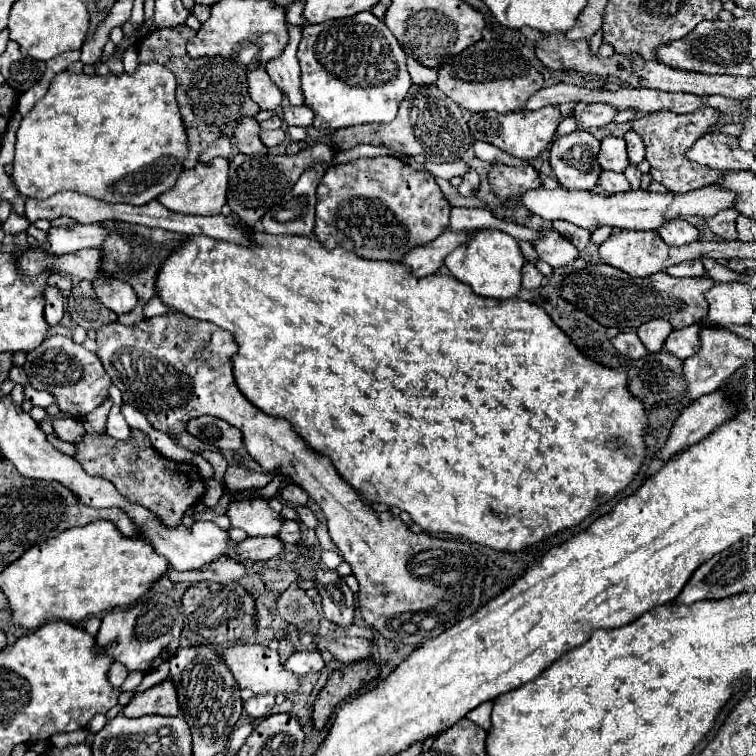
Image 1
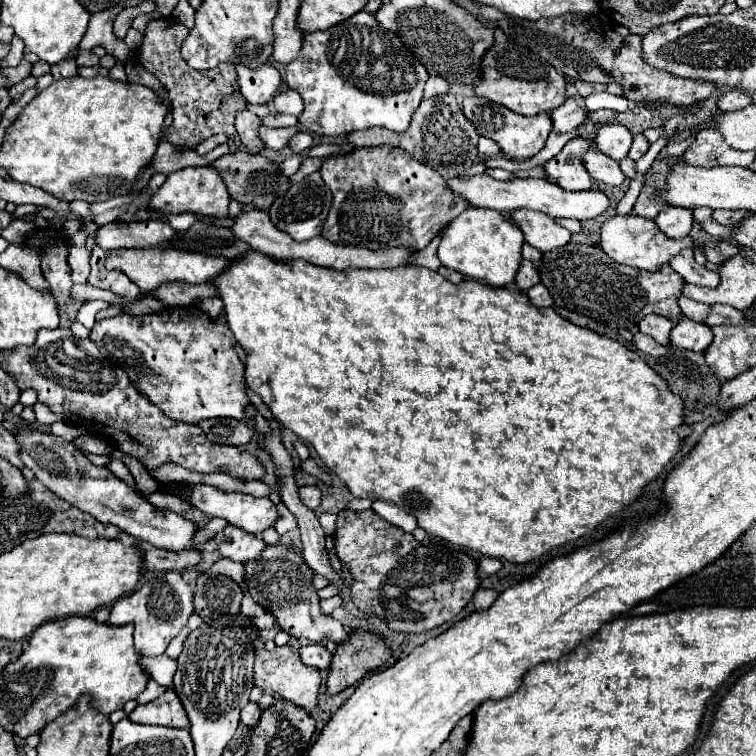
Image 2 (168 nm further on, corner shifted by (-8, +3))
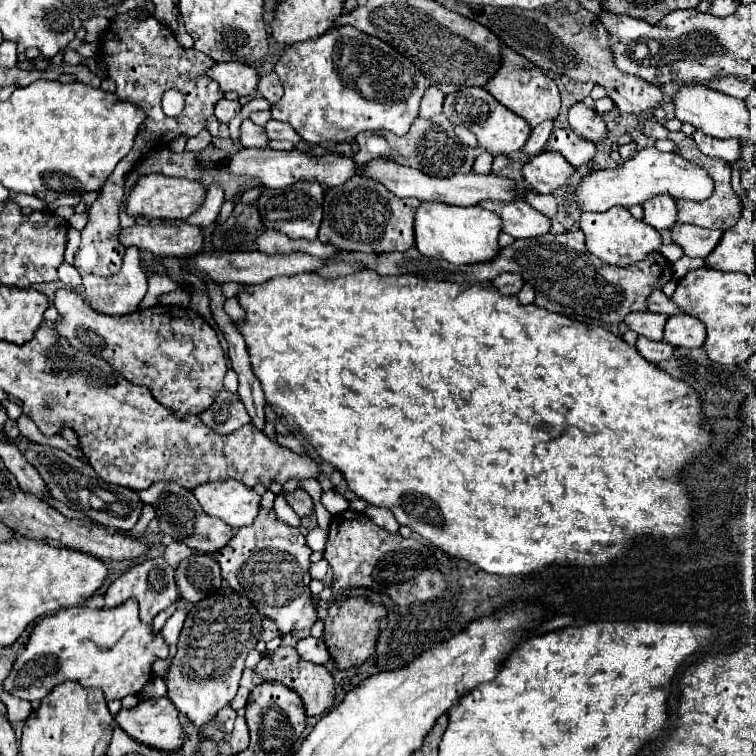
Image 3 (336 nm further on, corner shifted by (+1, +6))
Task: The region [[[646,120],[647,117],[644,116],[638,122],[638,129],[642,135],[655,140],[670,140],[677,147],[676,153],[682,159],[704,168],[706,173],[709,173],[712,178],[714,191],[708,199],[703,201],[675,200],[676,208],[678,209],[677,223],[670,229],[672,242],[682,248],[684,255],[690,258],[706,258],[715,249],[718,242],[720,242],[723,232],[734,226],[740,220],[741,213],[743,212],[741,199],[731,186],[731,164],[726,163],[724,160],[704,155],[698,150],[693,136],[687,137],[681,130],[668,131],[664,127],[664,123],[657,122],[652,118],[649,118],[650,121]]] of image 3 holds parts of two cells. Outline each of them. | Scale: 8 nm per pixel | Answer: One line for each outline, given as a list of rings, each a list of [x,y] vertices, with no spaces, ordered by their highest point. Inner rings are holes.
[[[644,116],[641,118],[640,122],[638,122],[638,129],[642,135],[655,140],[670,140],[677,147],[676,153],[681,156],[682,159],[704,168],[706,173],[709,173],[712,182],[714,183],[714,191],[708,199],[703,201],[691,201],[686,199],[675,200],[676,208],[678,209],[677,222],[698,225],[698,227],[705,227],[708,229],[718,229],[722,232],[734,226],[734,224],[740,220],[743,208],[741,199],[731,186],[731,164],[726,163],[724,160],[718,160],[718,158],[707,157],[704,155],[698,150],[693,136],[687,137],[681,130],[668,131],[668,129],[664,127],[664,123],[657,122],[652,118],[649,118],[650,121],[646,120],[647,117]]]
[[[677,222],[670,229],[672,242],[682,248],[684,255],[693,258],[706,258],[720,242],[723,235],[718,229],[708,229]]]

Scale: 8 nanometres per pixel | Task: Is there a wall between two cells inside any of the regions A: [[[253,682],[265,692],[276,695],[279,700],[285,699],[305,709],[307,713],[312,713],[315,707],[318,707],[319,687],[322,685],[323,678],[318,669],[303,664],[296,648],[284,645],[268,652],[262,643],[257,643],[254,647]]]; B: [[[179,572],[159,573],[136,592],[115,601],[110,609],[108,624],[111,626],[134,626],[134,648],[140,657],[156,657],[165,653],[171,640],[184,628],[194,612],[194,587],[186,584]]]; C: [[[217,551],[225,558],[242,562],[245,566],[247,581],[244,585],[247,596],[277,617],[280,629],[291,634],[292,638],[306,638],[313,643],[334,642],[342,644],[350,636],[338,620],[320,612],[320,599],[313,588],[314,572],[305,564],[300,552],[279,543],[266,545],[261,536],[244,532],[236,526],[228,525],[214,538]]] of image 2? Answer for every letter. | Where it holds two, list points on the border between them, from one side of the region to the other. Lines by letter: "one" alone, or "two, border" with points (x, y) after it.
A: one
B: one
C: two, border (266, 545), (254, 559), (243, 562)

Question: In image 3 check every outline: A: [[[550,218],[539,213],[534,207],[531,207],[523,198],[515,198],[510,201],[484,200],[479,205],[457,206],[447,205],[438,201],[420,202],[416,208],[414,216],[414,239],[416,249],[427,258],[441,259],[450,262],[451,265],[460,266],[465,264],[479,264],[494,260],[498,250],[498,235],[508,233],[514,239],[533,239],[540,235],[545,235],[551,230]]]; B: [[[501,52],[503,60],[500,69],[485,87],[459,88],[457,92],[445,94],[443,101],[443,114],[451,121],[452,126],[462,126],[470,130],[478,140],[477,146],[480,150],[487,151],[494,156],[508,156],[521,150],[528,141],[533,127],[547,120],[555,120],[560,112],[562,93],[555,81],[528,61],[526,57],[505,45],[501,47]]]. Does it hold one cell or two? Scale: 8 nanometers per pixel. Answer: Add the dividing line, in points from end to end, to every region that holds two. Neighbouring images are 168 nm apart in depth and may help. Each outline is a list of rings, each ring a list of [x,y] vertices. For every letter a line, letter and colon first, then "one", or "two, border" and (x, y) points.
A: two, border (478, 205), (490, 209), (501, 220), (501, 231)
B: two, border (484, 88), (520, 116), (531, 128)

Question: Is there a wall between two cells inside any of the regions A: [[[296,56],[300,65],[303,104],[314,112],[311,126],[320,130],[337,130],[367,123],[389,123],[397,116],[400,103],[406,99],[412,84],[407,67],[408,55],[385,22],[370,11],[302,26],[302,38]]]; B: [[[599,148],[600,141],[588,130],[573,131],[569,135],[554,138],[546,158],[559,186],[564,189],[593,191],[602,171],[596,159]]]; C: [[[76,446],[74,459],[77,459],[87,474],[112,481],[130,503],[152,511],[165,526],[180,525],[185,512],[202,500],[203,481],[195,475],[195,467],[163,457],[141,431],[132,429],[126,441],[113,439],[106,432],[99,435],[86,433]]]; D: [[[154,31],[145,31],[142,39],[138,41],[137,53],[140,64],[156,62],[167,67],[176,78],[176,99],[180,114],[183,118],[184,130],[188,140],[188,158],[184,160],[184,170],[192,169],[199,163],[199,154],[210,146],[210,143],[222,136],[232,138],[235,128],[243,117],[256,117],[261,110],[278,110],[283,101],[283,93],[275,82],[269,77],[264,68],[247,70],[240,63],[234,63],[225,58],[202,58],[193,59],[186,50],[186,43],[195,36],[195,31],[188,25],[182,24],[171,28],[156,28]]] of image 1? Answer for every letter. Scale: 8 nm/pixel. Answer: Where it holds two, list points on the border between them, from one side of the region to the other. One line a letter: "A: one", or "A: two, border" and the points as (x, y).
A: one
B: one
C: one
D: two, border (248, 70), (245, 78), (247, 93), (260, 108)

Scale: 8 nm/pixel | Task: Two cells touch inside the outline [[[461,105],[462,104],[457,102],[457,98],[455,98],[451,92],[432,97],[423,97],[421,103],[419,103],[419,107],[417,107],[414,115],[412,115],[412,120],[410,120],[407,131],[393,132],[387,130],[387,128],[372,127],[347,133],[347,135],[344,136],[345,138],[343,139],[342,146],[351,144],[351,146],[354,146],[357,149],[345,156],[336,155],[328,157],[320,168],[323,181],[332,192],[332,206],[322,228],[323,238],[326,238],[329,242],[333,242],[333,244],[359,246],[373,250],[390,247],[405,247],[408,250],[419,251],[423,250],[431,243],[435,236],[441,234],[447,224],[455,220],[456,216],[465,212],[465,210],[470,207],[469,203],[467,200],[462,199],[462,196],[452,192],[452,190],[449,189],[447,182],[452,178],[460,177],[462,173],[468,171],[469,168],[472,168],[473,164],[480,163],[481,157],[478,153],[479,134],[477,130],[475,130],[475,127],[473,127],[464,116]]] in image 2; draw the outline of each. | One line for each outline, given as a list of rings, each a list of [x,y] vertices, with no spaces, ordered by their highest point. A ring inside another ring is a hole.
[[[451,92],[423,97],[419,107],[412,115],[407,131],[393,132],[380,127],[353,131],[344,136],[342,146],[351,144],[357,149],[384,145],[401,148],[409,155],[414,155],[416,160],[434,168],[440,176],[449,181],[452,178],[460,177],[462,173],[472,168],[473,164],[480,163],[481,159],[478,153],[479,134],[464,116],[461,105]]]
[[[393,146],[364,147],[345,156],[330,156],[322,164],[320,171],[325,185],[332,192],[332,206],[323,223],[322,236],[333,244],[373,250],[390,247],[423,250],[435,236],[444,231],[449,222],[470,207],[467,200],[449,189],[447,179],[440,176],[434,168]]]

